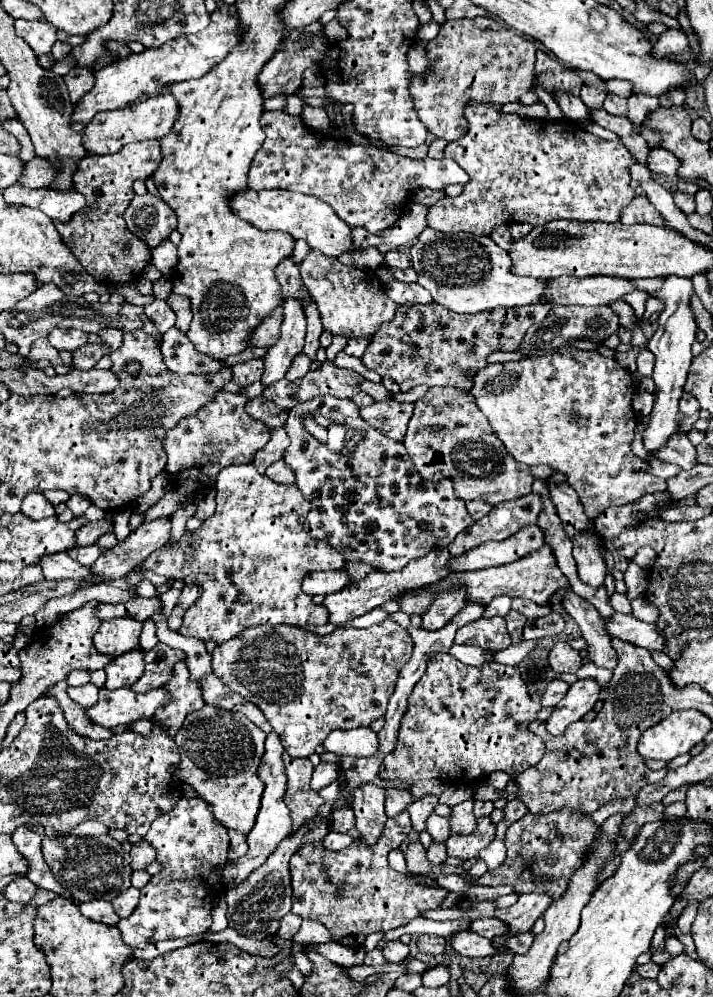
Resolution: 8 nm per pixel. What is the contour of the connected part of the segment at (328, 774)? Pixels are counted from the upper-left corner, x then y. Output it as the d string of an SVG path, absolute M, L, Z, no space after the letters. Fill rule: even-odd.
M320 763L314 767L314 777L312 777L312 789L320 791L332 781L338 779L338 765L336 763Z

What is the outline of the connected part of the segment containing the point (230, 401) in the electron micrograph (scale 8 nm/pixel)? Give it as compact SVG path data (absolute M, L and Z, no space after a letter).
M218 391L210 403L200 407L196 413L184 417L174 429L166 433L162 445L168 455L166 471L172 481L200 481L200 485L204 485L206 477L206 487L212 487L220 469L228 465L252 463L254 453L268 443L270 433L262 421L248 417L244 409L246 403L248 399L244 395Z

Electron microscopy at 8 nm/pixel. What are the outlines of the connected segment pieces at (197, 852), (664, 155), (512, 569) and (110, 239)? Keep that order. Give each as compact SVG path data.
M182 797L170 813L158 817L152 823L152 827L144 839L152 847L156 847L158 863L162 863L164 869L158 875L154 875L148 881L148 885L142 889L140 903L134 909L134 913L118 923L122 941L132 949L144 949L150 943L158 943L164 939L186 937L186 935L196 935L196 933L208 931L210 929L210 903L214 903L214 899L218 899L224 893L224 889L220 887L220 875L222 875L222 867L228 863L226 855L228 855L230 839L228 839L226 827L222 827L212 817L212 811L208 809L208 805L202 799L184 799Z
M662 147L650 149L646 165L652 173L660 173L660 175L668 175L668 177L674 177L678 171L678 159L674 159L674 155L670 155L670 151L666 151Z
M544 545L538 551L532 551L524 559L518 559L510 565L490 567L490 569L470 571L470 573L468 571L466 573L450 573L442 581L438 581L434 585L426 585L422 589L428 589L428 591L438 595L438 593L450 591L454 587L462 587L466 591L466 601L468 603L488 605L494 597L506 595L506 597L524 597L524 599L530 599L538 605L548 605L550 595L556 593L558 589L568 589L568 583L566 583L566 577L558 571L558 565L554 563L554 553L550 551L550 547Z
M142 141L122 147L118 155L86 157L80 161L78 171L74 173L74 189L86 197L86 205L70 219L70 223L54 225L62 241L70 245L82 267L102 285L132 281L132 277L142 275L146 261L150 259L146 243L142 243L126 229L124 211L134 199L132 183L136 179L148 179L154 173L158 159L162 159L158 141Z

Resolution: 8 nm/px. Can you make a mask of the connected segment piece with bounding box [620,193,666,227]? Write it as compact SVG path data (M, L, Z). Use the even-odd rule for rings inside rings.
M638 193L630 205L626 205L620 213L620 223L624 225L634 225L634 223L648 223L648 225L658 225L664 227L664 219L658 211L654 211L654 205L648 201L644 193Z

